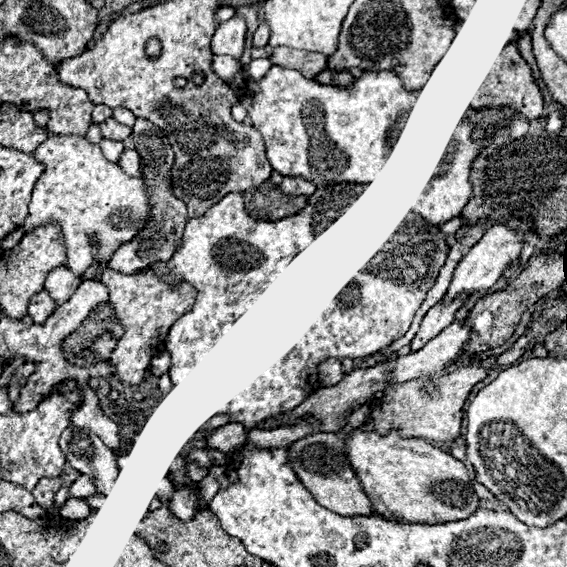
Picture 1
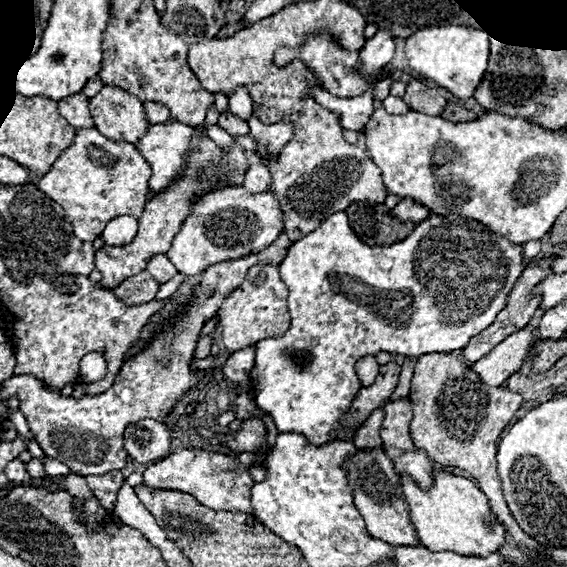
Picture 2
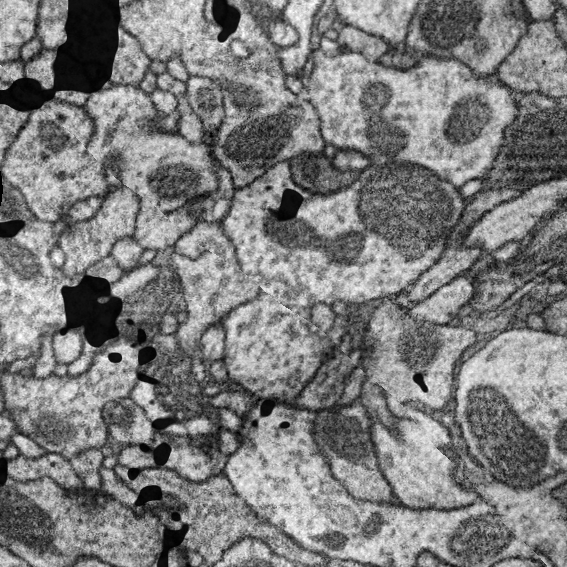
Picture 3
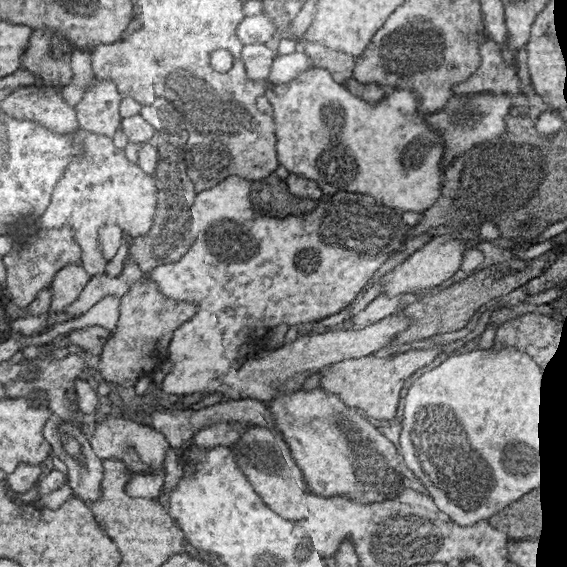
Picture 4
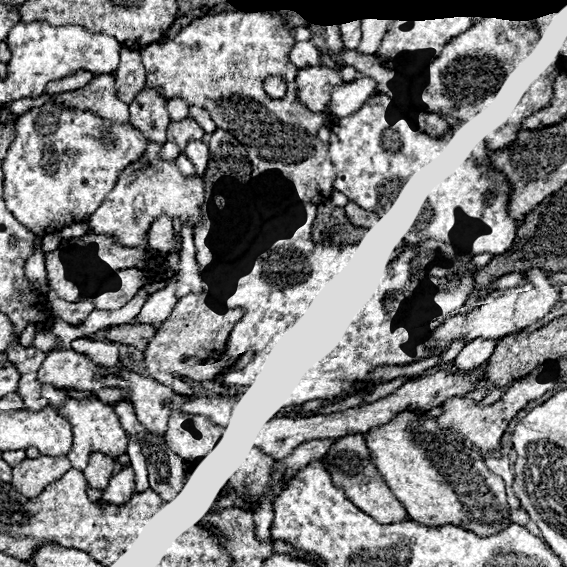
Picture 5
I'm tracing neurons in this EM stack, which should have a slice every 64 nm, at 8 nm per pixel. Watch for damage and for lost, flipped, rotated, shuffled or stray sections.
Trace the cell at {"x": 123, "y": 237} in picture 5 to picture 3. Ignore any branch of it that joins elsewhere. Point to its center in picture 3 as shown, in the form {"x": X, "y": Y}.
{"x": 160, "y": 171}

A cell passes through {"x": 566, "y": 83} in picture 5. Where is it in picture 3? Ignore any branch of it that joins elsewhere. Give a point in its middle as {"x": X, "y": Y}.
{"x": 542, "y": 64}

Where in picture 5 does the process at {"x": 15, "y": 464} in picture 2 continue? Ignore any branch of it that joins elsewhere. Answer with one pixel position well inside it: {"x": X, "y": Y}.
{"x": 1, "y": 470}

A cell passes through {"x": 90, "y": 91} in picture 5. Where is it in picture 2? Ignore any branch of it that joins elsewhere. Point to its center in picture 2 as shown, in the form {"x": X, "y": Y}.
{"x": 118, "y": 116}

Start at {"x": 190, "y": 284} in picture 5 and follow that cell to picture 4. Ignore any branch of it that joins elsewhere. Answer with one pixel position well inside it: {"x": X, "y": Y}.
{"x": 100, "y": 286}

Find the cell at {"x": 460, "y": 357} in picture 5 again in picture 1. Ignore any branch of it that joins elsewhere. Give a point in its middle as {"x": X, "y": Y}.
{"x": 434, "y": 321}

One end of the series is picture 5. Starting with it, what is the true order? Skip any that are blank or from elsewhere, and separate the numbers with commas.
5, 4, 1, 3, 2

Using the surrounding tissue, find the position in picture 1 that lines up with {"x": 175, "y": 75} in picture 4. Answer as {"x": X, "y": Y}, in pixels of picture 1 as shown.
{"x": 154, "y": 99}

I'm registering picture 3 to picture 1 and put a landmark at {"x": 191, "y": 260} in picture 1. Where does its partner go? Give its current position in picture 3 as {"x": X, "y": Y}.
{"x": 234, "y": 227}

